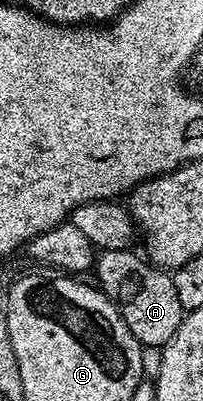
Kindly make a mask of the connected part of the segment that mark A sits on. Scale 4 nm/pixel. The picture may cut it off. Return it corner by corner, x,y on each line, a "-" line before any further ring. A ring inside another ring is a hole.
132,248
103,251
94,263
95,281
104,295
114,303
126,328
130,328
141,346
163,348
168,345
174,332
178,332
186,312
178,300
171,273
153,266
147,257
139,253
136,255
134,251

